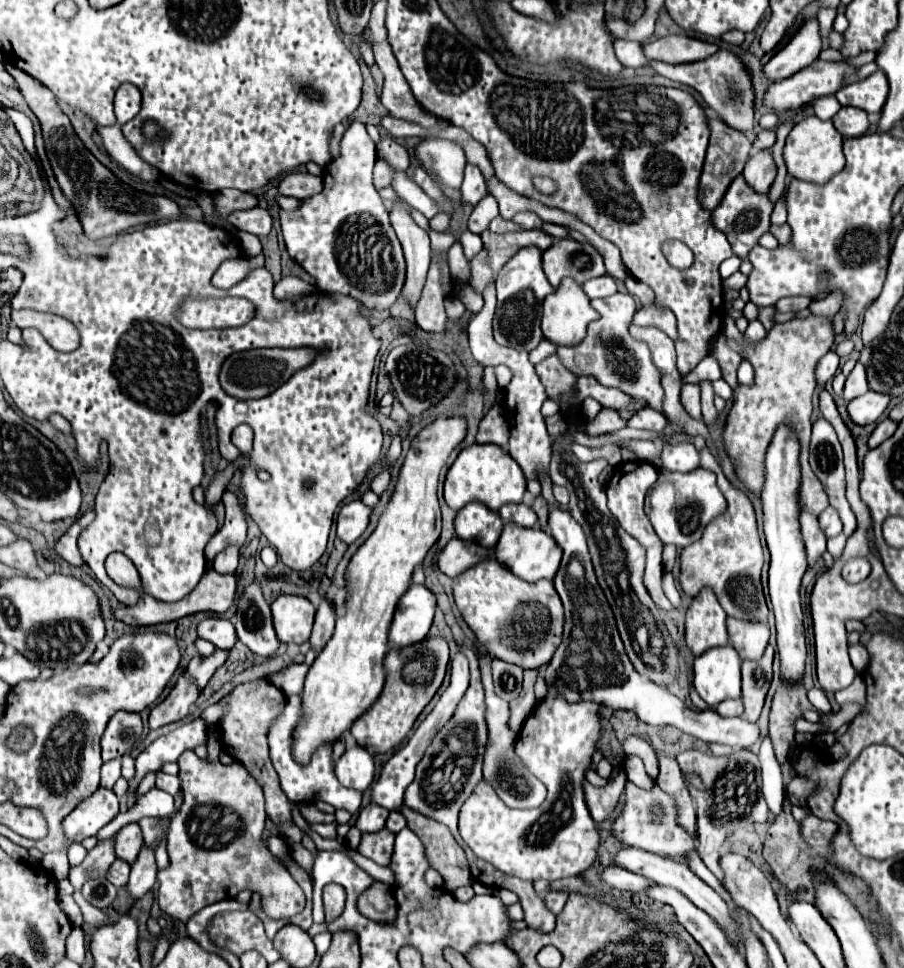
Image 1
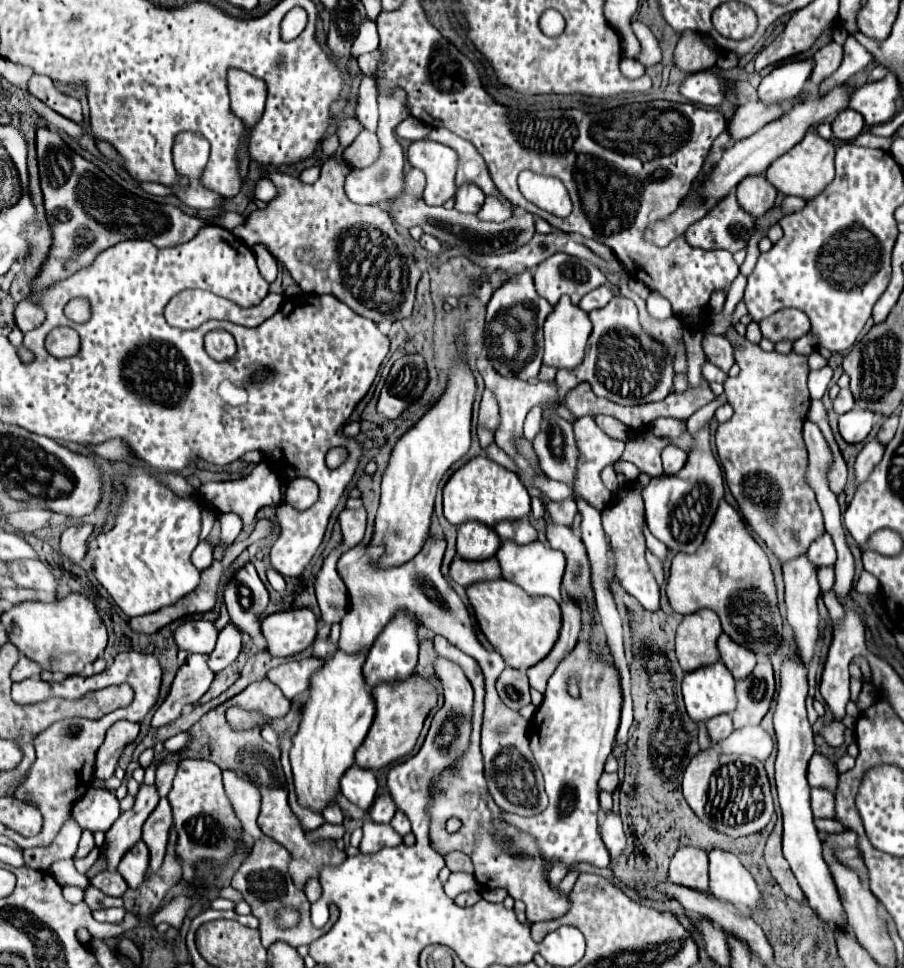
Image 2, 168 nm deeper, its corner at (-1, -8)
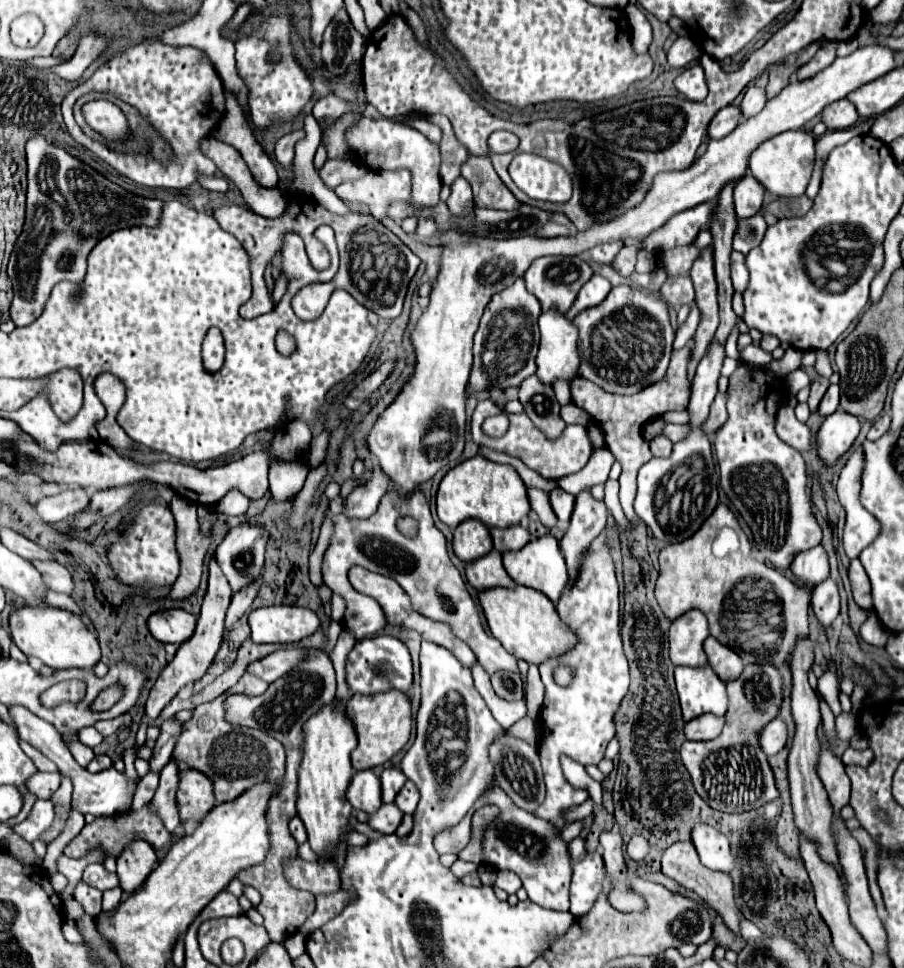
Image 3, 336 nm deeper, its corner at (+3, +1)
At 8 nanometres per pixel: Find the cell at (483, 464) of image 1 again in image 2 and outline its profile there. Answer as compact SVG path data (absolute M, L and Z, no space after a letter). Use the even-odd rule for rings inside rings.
M484 455L470 459L466 465L454 471L444 487L444 517L452 525L460 525L466 521L480 521L488 527L498 521L514 521L524 519L530 513L530 495L518 475L508 471L506 467L490 461Z

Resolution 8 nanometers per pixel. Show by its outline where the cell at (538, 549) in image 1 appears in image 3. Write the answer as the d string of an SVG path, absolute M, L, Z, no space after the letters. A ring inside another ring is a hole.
M542 536L536 538L532 542L528 542L522 550L518 552L504 552L504 568L510 574L510 578L520 584L520 586L528 586L534 588L538 592L542 592L544 596L548 596L554 604L560 600L566 584L568 584L568 570L564 564L564 556L560 554L558 548L558 540L554 536Z

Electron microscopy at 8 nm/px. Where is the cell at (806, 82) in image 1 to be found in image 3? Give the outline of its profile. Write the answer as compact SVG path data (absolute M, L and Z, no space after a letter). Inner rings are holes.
M726 106L712 118L712 124L708 126L708 136L710 138L724 138L738 124L740 124L740 110L736 106Z

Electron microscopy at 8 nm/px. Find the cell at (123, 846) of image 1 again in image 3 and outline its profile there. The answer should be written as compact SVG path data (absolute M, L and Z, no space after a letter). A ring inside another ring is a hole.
M138 840L134 844L128 844L124 852L118 856L118 880L120 888L124 892L134 892L140 888L146 880L146 876L152 872L156 864L156 852L150 848L150 844Z

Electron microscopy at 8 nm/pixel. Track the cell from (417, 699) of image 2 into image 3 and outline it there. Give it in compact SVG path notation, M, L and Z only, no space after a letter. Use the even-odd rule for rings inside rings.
M382 692L374 696L362 696L352 694L346 702L346 716L354 722L354 730L358 736L358 748L352 752L352 766L354 770L370 770L374 766L380 766L388 762L396 752L404 748L404 744L410 738L412 730L412 712L410 712L410 700L398 692Z

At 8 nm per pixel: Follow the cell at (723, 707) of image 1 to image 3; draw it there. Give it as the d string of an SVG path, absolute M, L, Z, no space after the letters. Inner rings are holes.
M702 714L690 722L686 722L684 732L688 740L712 740L722 732L724 718L712 716L712 714Z

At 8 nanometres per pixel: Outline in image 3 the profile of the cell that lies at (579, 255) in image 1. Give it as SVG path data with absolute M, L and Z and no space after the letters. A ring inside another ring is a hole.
M546 256L546 258L538 258L538 260L534 260L534 264L524 274L526 290L540 300L542 310L546 312L550 308L558 308L562 314L570 310L570 306L574 304L580 288L590 278L592 278L592 268L580 256Z

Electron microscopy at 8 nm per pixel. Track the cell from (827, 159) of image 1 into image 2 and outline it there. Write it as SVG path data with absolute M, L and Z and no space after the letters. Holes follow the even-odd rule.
M808 131L804 135L804 139L794 145L790 151L786 151L782 157L778 157L768 169L766 169L766 179L784 195L796 195L802 199L814 199L818 197L826 185L830 185L830 181L834 179L834 153L836 147L832 141L822 139L818 133Z

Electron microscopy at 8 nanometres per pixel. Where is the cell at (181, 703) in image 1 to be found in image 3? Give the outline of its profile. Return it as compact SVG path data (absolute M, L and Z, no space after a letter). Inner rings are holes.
M212 558L210 560L210 578L208 578L208 590L206 590L206 596L204 596L204 602L202 602L202 610L200 610L200 616L196 620L196 628L194 628L194 636L190 636L190 640L182 642L178 646L178 652L176 656L164 666L164 670L160 672L156 684L152 686L150 690L150 696L148 696L148 702L146 702L146 716L156 720L162 712L162 708L166 704L170 704L170 700L178 694L178 690L182 686L186 686L188 682L196 682L204 672L206 668L212 664L216 652L218 652L218 646L222 642L222 636L224 636L224 618L226 618L226 610L230 606L230 600L232 600L232 588L226 580L226 576L222 576L222 570L218 568L218 562Z

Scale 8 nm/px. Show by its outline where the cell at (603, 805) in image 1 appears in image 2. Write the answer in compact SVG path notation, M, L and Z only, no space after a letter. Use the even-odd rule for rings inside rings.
M602 811L600 813L600 835L610 851L610 857L618 857L626 847L626 837L622 831L622 819L614 811Z

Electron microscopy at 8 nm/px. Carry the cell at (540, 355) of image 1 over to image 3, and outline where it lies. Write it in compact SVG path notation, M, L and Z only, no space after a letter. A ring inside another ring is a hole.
M530 376L522 382L522 386L518 390L518 400L522 402L528 418L548 438L558 438L562 434L566 424L560 418L560 404L554 396L552 386L542 384L536 376Z

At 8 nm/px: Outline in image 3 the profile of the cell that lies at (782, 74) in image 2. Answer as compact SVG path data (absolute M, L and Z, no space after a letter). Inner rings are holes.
M750 84L746 88L744 100L740 104L740 112L742 112L742 120L748 120L750 116L756 116L766 104L766 92L754 84Z

